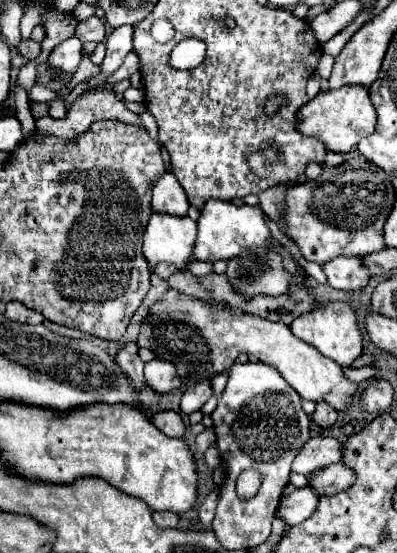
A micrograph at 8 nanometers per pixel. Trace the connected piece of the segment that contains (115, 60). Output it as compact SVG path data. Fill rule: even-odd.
M120 26L112 30L112 34L106 38L108 50L102 62L102 72L90 82L86 82L86 88L96 88L96 84L100 84L104 76L108 76L108 72L116 72L120 68L120 64L124 62L124 56L132 50L132 34L134 34L134 26Z

